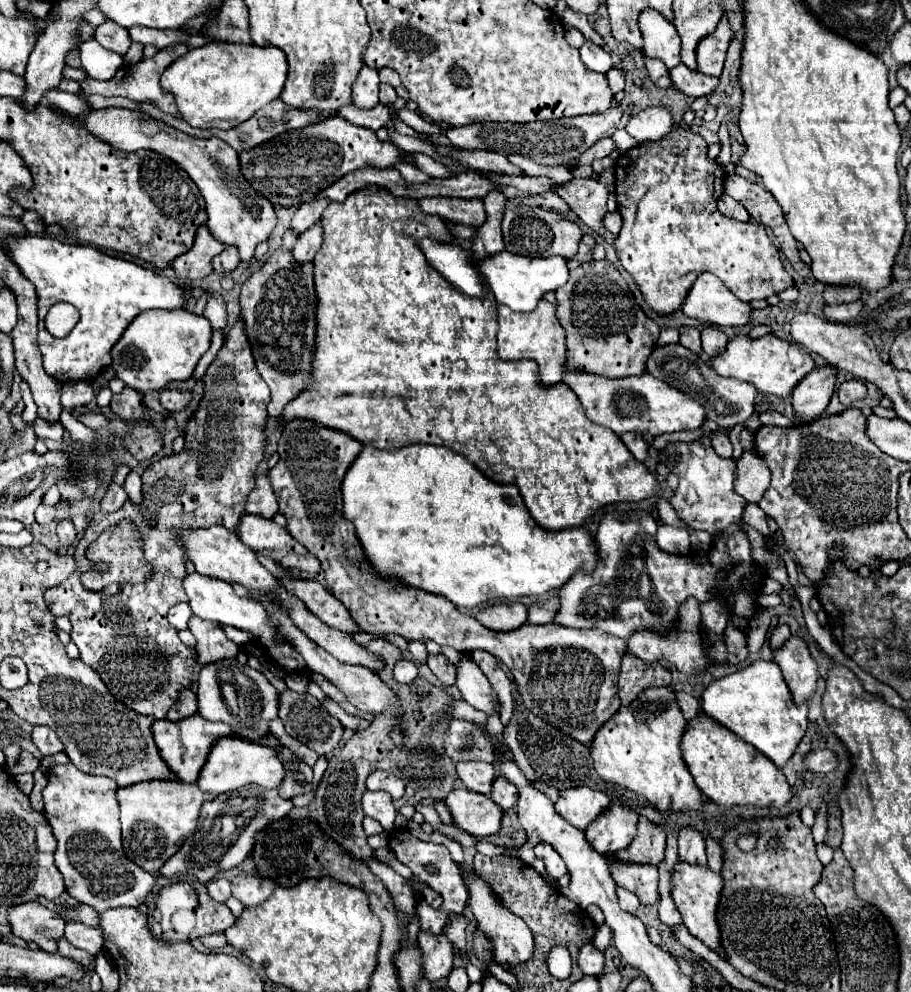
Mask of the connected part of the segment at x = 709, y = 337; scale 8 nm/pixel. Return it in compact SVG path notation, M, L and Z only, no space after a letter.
M706 326L702 330L702 350L708 356L716 356L716 352L722 352L722 348L726 346L726 342L728 342L728 336L720 328Z

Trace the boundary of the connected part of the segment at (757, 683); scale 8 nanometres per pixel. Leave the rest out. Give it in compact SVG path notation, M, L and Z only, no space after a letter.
M756 660L740 672L714 680L702 692L700 704L708 718L716 720L738 738L752 744L778 768L784 768L808 728L808 706L804 704L798 708L792 704L782 672L772 660Z

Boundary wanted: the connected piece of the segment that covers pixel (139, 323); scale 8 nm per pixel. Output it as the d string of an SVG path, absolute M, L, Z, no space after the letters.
M184 308L146 310L132 320L110 350L112 368L126 386L138 392L162 390L170 380L188 380L192 376L198 360L210 348L210 336L210 322L204 316Z

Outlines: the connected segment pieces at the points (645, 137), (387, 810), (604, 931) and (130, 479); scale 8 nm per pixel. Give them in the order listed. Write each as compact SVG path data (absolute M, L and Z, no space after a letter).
M650 106L642 112L634 114L626 124L626 132L642 142L654 142L664 138L672 130L672 116L670 110L664 106Z
M364 792L362 796L362 808L364 808L364 814L368 818L374 818L382 824L384 832L386 834L392 834L394 832L394 818L396 818L396 808L392 804L392 798L390 794L386 792Z
M602 924L602 926L598 926L598 932L594 936L594 946L604 952L606 946L608 946L608 942L610 942L610 928L606 924Z
M130 472L128 476L126 476L126 482L124 482L124 490L126 490L126 494L130 496L130 500L132 502L140 502L142 500L142 488L140 488L140 474L138 472Z

